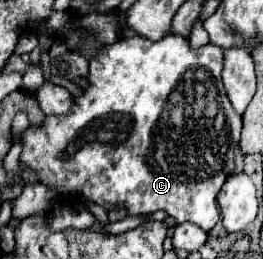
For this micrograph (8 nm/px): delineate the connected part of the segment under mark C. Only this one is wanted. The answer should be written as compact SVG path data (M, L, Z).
M168 33L166 37L162 37L156 43L146 43L146 39L138 39L138 35L134 35L134 37L122 37L112 45L104 45L94 55L94 59L90 59L90 71L86 77L88 87L84 87L80 95L72 95L72 109L64 115L46 115L46 119L40 125L30 125L28 129L24 129L20 133L20 141L22 141L20 163L24 167L30 167L36 173L38 183L50 187L56 193L62 193L68 199L80 197L84 201L102 205L106 209L122 205L126 209L128 217L164 211L172 219L176 219L176 223L190 221L190 223L196 223L198 227L202 227L204 231L210 231L220 219L216 195L218 195L220 187L226 183L226 179L234 173L234 149L238 147L240 131L242 131L242 115L238 115L234 111L234 107L230 105L220 73L222 73L222 49L220 47L208 43L204 47L192 51L184 37L172 35L172 33Z

